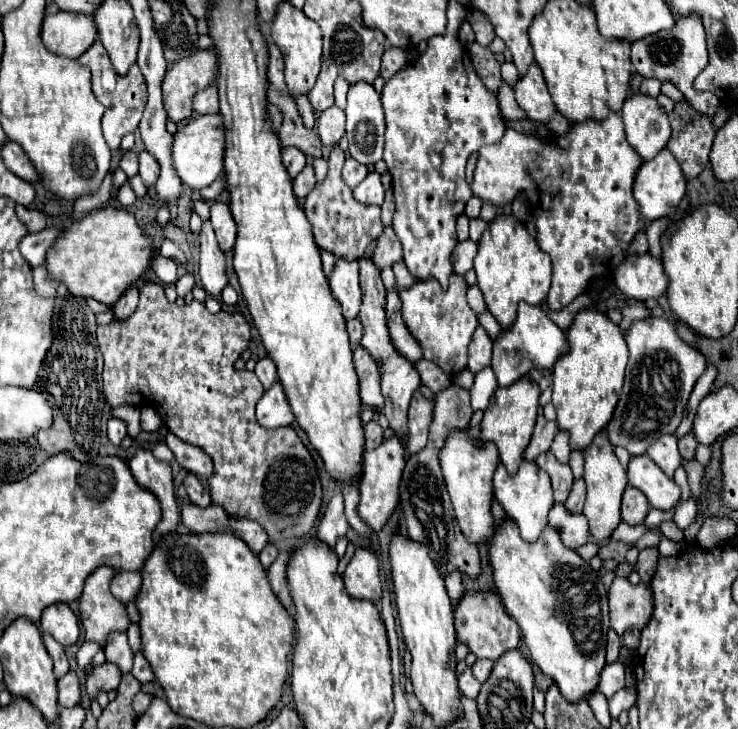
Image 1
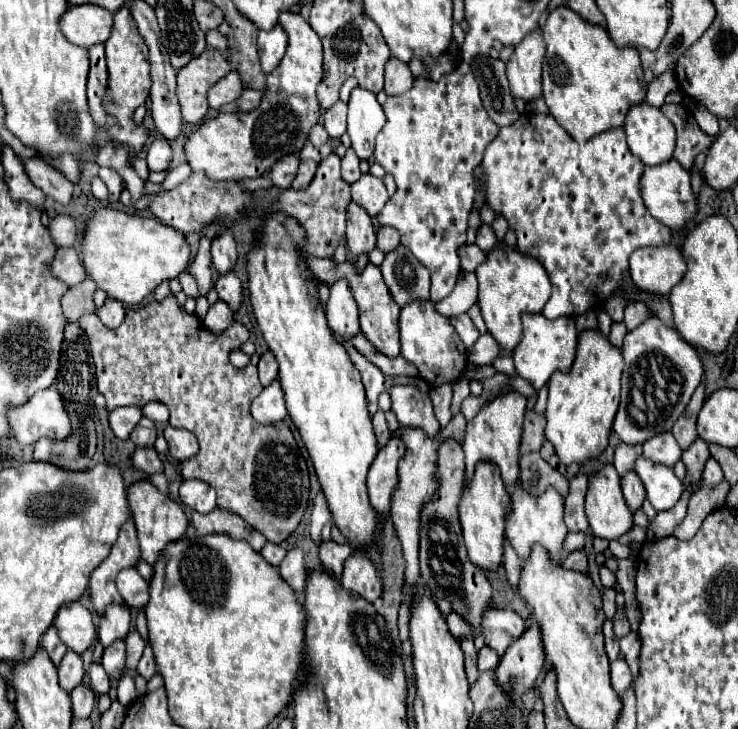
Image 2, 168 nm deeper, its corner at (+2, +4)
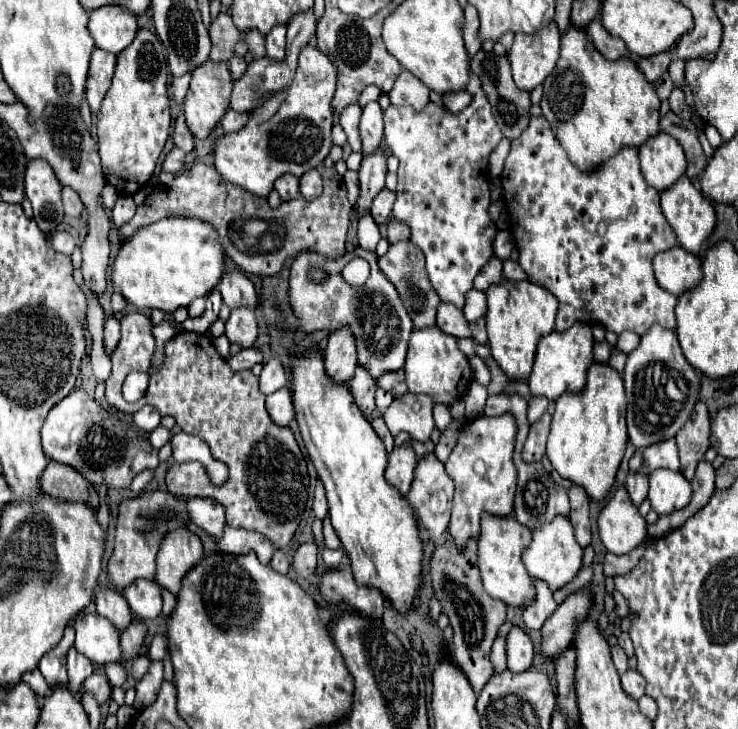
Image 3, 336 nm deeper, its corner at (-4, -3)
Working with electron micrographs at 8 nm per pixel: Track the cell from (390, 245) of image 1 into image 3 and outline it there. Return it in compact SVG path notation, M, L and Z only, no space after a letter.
M391 219L387 225L387 241L399 243L399 241L407 241L407 239L409 239L409 227L405 227L405 223L397 223L395 219Z

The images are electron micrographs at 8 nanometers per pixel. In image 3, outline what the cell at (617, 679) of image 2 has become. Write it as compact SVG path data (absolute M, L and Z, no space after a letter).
M625 671L621 675L621 685L623 685L623 691L633 699L643 697L645 693L645 679L637 671Z

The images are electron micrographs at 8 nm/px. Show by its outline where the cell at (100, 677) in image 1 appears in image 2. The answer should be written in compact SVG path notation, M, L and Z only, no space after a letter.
M115 640L103 652L103 668L109 678L121 678L125 668L125 640Z

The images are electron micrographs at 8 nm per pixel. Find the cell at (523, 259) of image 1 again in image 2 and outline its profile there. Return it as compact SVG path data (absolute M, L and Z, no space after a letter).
M501 242L493 252L487 254L487 260L477 268L475 274L479 280L477 304L481 308L487 330L503 352L513 352L523 334L521 314L541 314L545 302L551 296L549 276L537 260L523 256L515 248L507 248Z

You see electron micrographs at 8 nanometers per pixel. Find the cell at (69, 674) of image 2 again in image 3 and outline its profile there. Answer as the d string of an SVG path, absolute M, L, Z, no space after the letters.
M71 647L69 655L67 655L67 669L69 669L69 691L71 691L71 695L77 695L79 685L93 673L93 665L85 655L77 653Z

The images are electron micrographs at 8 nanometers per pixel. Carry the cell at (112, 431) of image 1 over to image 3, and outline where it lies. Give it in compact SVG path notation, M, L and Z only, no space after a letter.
M143 407L141 411L137 411L133 415L133 425L137 431L149 435L161 421L161 415L157 411L153 411L153 407Z

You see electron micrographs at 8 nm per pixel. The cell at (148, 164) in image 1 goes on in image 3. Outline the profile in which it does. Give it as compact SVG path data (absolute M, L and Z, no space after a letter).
M173 147L173 149L167 153L165 161L163 161L163 171L177 175L183 167L185 167L185 153L183 153L181 149Z

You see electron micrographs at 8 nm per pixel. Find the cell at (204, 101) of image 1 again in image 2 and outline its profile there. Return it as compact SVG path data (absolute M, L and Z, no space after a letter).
M231 70L225 78L221 78L211 90L209 90L209 106L219 110L223 104L229 104L237 100L243 92L243 80L239 72Z

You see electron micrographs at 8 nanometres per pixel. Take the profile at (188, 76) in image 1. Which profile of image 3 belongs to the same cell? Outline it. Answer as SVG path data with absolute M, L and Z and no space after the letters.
M207 61L193 71L189 91L187 91L187 97L185 97L185 103L183 103L183 113L185 113L187 127L195 137L205 139L213 131L213 127L217 125L217 121L223 117L223 113L229 107L231 87L233 87L233 77L231 77L227 63L223 63L223 61L221 63Z

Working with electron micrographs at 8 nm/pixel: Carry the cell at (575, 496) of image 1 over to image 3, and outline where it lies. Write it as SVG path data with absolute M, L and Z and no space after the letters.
M573 485L569 489L571 499L571 525L575 529L575 537L581 547L587 547L591 543L591 527L589 527L589 497L585 495L585 489L579 485Z

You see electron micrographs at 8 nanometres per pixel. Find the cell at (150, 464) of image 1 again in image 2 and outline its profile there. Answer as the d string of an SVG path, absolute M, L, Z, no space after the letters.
M149 480L133 484L127 490L127 502L129 502L129 510L133 514L135 526L137 526L137 536L139 536L139 544L141 544L141 558L149 564L155 564L155 556L159 556L159 552L163 548L167 548L167 544L185 536L187 524L189 524L187 514L183 512L183 508L177 502L169 500L167 494L161 494Z

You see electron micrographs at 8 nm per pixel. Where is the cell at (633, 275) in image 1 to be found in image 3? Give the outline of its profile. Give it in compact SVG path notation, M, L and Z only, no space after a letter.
M677 245L655 255L653 271L659 287L679 297L683 291L695 287L701 281L701 259Z

